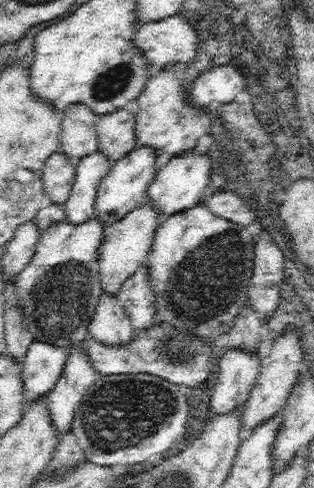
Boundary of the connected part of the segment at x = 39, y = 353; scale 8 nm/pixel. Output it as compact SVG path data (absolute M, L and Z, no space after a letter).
M32 341L21 363L21 377L28 402L47 396L62 376L66 360L66 348Z

